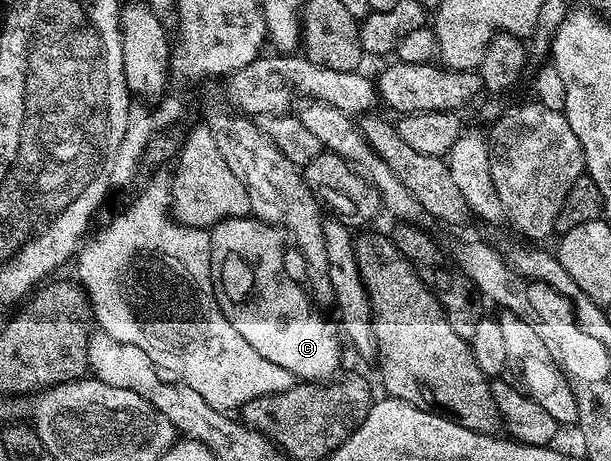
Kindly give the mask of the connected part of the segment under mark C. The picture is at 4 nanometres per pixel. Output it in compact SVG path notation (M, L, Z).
M248 216L227 218L210 227L209 233L215 299L229 324L233 324L233 328L237 328L242 338L252 348L257 348L265 360L281 364L281 368L295 375L296 379L316 384L334 379L339 357L343 354L339 347L340 327L334 321L331 323L322 318L308 291L287 275L283 267L284 231L270 222Z

